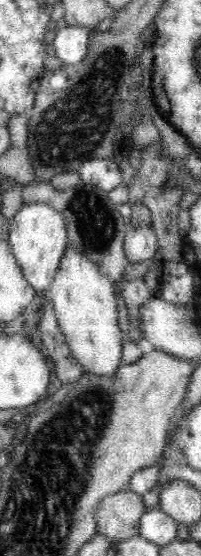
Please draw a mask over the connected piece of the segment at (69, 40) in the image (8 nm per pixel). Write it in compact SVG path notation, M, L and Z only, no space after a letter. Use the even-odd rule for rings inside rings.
M66 26L56 32L55 55L66 65L80 63L87 54L89 39L95 27Z

